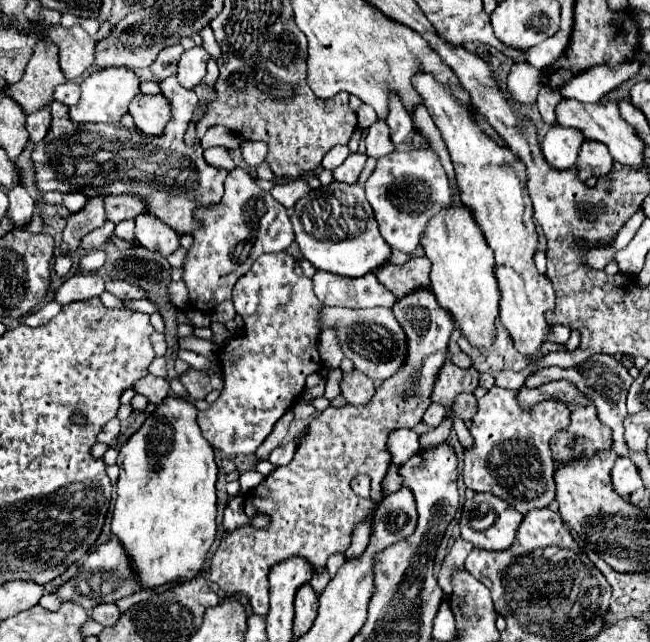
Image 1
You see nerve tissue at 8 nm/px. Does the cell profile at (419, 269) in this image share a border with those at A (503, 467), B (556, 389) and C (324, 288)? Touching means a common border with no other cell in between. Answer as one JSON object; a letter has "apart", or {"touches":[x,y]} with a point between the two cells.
{"A":"apart","B":"apart","C":{"touches":[384,285]}}

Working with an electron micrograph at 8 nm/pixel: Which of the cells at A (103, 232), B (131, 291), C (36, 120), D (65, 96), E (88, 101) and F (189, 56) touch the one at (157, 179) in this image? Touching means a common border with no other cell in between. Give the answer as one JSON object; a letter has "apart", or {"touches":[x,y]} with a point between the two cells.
{"A":"apart","B":"apart","C":{"touches":[48,127]},"D":{"touches":[61,102]},"E":{"touches":[75,121]},"F":{"touches":[182,85]}}

